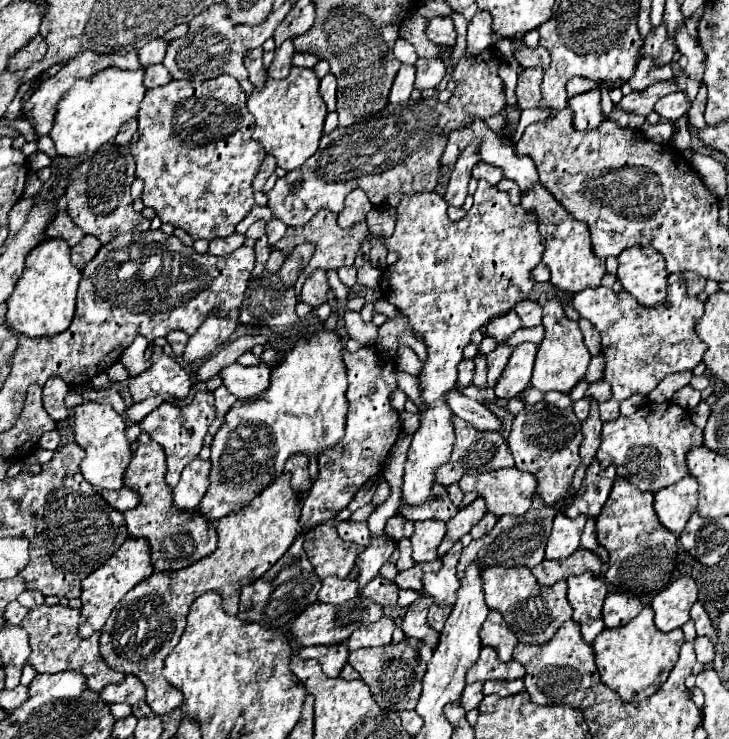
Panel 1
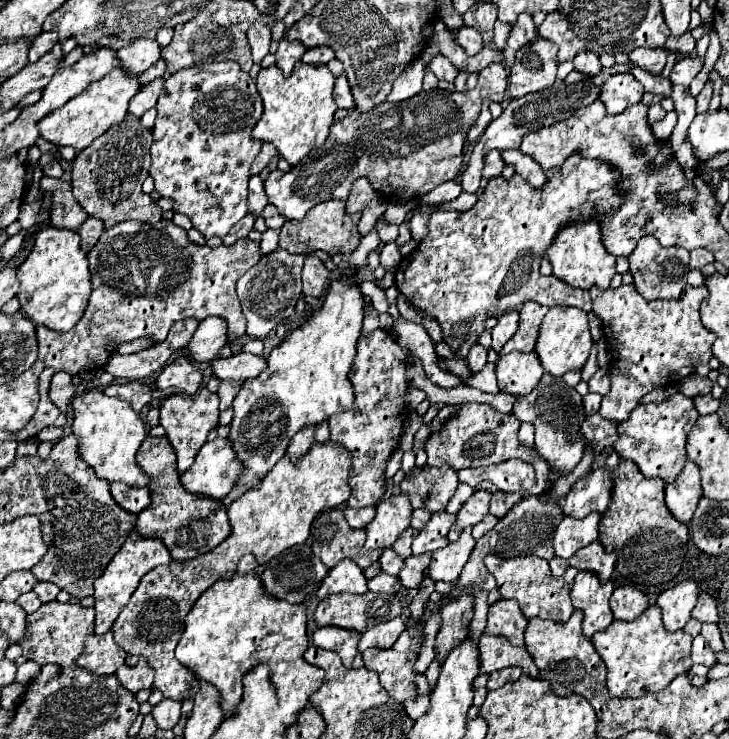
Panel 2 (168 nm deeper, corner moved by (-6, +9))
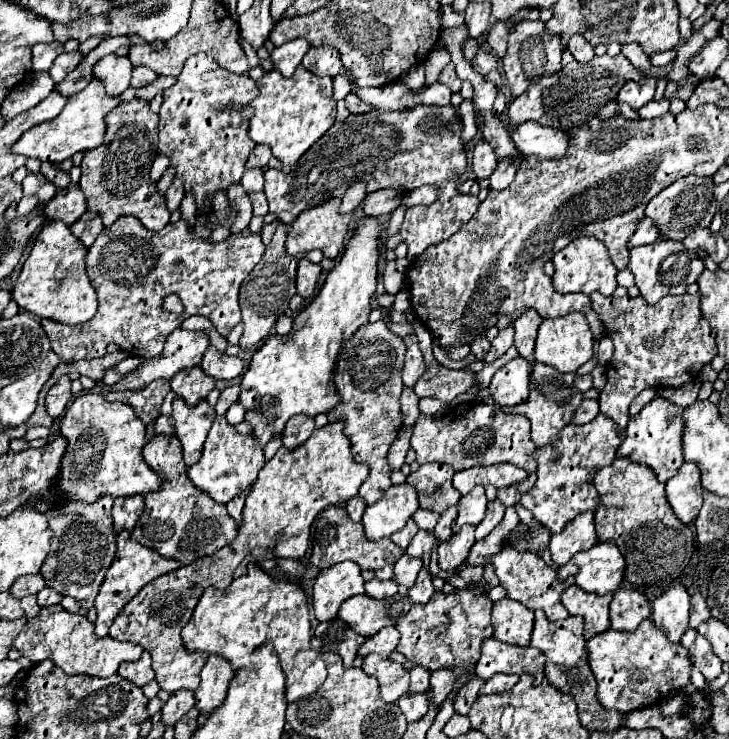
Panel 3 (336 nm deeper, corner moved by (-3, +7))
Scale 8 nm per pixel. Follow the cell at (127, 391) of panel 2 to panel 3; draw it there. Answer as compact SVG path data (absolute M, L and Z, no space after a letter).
M160 379L160 381L152 381L152 385L148 385L144 389L138 389L136 393L120 391L118 397L114 393L114 399L126 401L136 411L140 421L154 423L156 417L160 415L160 405L162 405L162 399L166 397L168 391L170 391L170 383L166 379Z

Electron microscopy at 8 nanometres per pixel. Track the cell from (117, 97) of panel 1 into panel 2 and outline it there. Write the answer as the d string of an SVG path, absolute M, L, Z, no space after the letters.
M115 67L103 79L93 81L83 93L79 93L79 97L71 99L61 109L55 109L55 113L45 115L37 123L39 135L57 147L71 145L77 151L81 151L81 149L89 147L97 137L101 137L111 125L117 125L123 121L123 117L127 115L127 105L139 89L141 89L141 85L139 85L137 77L127 77L127 73L123 73L123 69Z

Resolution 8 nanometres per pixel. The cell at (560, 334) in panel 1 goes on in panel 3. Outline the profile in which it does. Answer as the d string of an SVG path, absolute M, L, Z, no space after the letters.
M568 313L564 317L556 317L556 319L544 319L538 327L534 361L540 361L544 365L552 365L560 373L572 373L582 363L590 361L592 343L594 343L592 331L590 331L590 325L588 325L584 313Z

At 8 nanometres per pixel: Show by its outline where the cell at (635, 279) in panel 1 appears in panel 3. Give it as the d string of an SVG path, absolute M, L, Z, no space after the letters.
M660 241L652 245L632 247L628 269L636 277L636 287L646 303L658 303L664 295L684 295L686 287L696 283L700 273L704 271L704 263L696 259L694 251L688 251L680 241Z

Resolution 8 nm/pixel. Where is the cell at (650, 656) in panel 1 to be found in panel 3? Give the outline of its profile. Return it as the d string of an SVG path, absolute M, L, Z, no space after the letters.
M644 619L632 633L608 629L586 641L586 649L590 669L598 681L598 701L606 709L634 711L640 709L640 705L650 705L690 683L692 663L688 649L668 641L652 619Z

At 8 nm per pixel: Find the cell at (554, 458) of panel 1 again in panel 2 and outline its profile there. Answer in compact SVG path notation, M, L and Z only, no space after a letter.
M545 373L539 385L525 397L519 397L511 411L519 421L529 421L535 425L535 447L541 451L543 459L561 475L567 475L583 457L585 445L579 435L579 425L585 419L581 395L575 387L569 387L563 377L553 377Z

